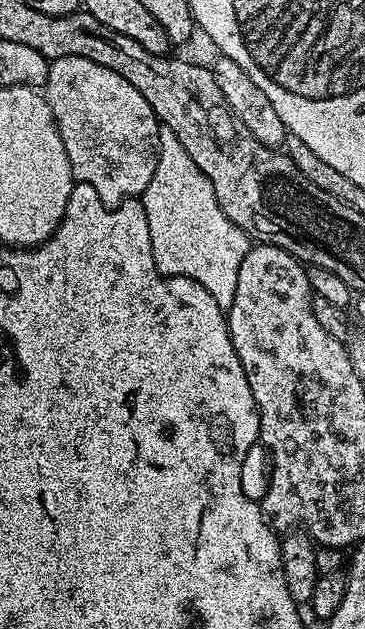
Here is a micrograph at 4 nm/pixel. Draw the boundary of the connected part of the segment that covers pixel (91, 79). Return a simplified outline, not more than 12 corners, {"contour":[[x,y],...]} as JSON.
{"contour":[[81,57],[42,92],[75,180],[144,194],[161,122],[134,83]]}

